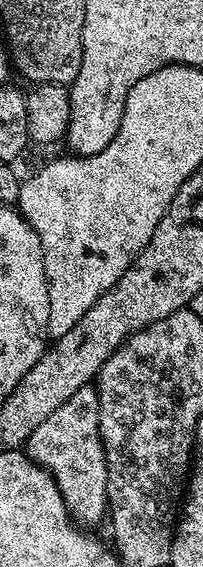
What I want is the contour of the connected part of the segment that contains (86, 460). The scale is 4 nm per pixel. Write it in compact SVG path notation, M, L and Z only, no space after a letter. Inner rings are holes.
M92 384L79 387L63 407L55 407L55 411L31 431L23 449L55 479L69 516L77 525L93 527L89 525L106 520L109 508L107 459L99 431L99 395Z

